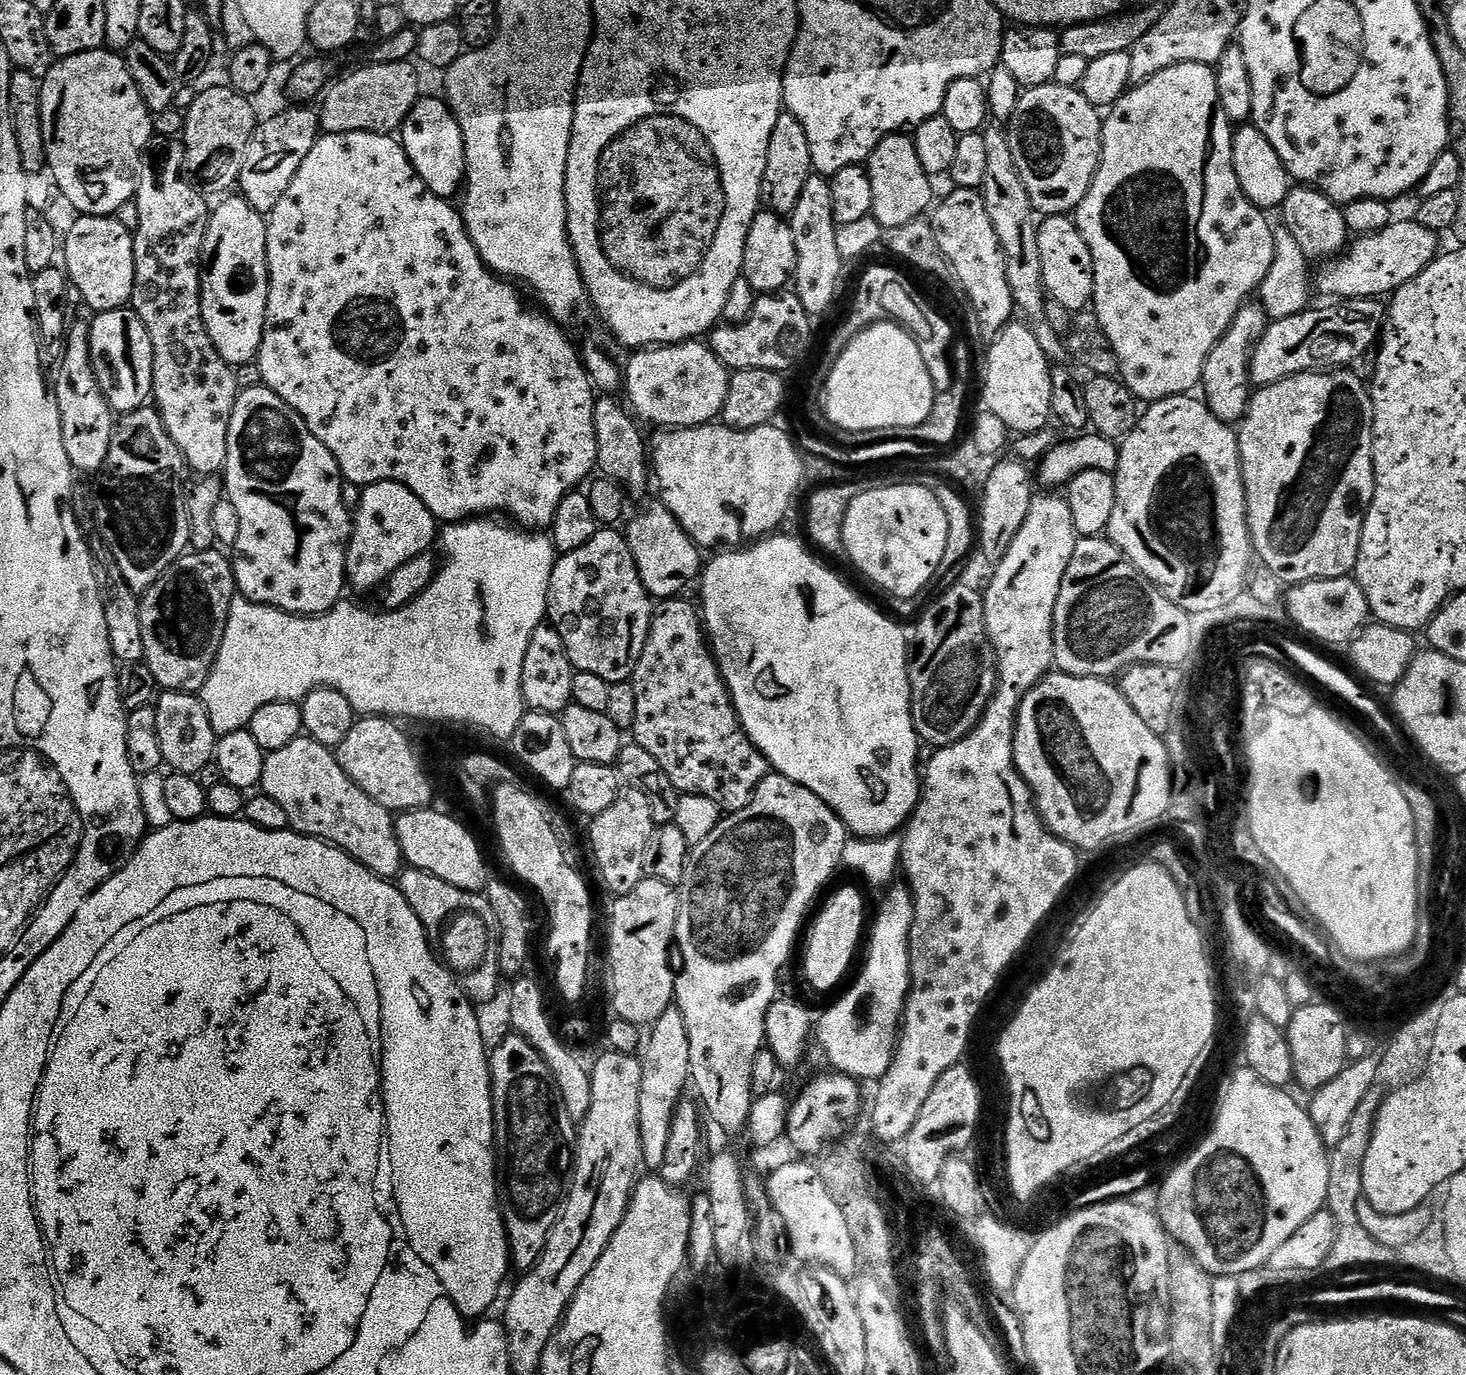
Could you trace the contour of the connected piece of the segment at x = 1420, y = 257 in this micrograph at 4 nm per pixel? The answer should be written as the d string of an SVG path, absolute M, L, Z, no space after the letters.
M1408 218L1408 220L1400 220L1400 221L1399 220L1400 219L1397 219L1395 222L1389 224L1386 230L1382 230L1378 234L1374 234L1373 236L1359 237L1359 239L1355 241L1356 245L1354 245L1355 243L1353 243L1351 247L1349 247L1347 251L1345 251L1343 255L1341 255L1339 259L1335 261L1335 263L1333 263L1331 266L1328 266L1328 267L1333 266L1333 268L1326 269L1325 272L1322 273L1320 276L1321 294L1324 296L1341 296L1341 298L1344 299L1341 301L1344 302L1356 302L1352 300L1358 299L1359 296L1384 296L1385 295L1384 297L1387 297L1389 294L1397 292L1398 289L1400 289L1401 286L1404 285L1406 282L1410 282L1413 278L1415 278L1415 276L1417 276L1418 273L1420 273L1426 267L1426 265L1431 264L1432 261L1435 260L1438 255L1438 249L1436 249L1436 240L1438 240L1437 233L1431 232L1430 230L1426 230L1422 225L1417 224L1415 219Z

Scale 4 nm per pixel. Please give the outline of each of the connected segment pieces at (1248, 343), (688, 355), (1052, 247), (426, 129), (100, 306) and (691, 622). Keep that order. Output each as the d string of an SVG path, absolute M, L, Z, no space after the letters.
M1259 307L1241 310L1232 319L1220 343L1210 350L1206 358L1206 366L1200 375L1200 384L1204 393L1202 399L1208 406L1208 411L1220 421L1221 424L1239 425L1246 413L1248 413L1248 402L1250 399L1250 369L1254 355L1254 346L1259 344L1264 333L1270 327L1270 317L1267 312Z
M701 341L656 346L633 353L624 368L624 392L639 416L668 430L713 423L722 413L731 373Z
M1071 215L1045 216L1039 221L1038 254L1042 262L1042 276L1047 295L1052 296L1064 308L1072 312L1086 309L1092 302L1092 291L1096 283L1092 273L1090 246L1086 246L1084 235Z
M425 102L417 103L416 107L408 112L401 123L398 138L404 149L410 164L413 166L416 175L423 181L426 190L442 199L453 199L453 195L459 193L464 176L464 162L462 159L463 136L460 125L455 122L449 124L438 124L438 110L434 106L428 106Z
M77 215L76 221L62 236L62 264L67 279L80 291L80 296L93 309L93 313L113 312L131 301L134 286L133 233L112 216Z
M684 598L665 599L653 615L648 640L630 681L636 699L636 713L630 732L636 735L633 736L635 743L640 744L642 750L650 750L650 754L658 758L658 766L662 766L677 793L705 796L721 809L733 813L747 806L756 788L769 776L770 765L740 725L720 669L714 666L701 613L693 604L687 604Z

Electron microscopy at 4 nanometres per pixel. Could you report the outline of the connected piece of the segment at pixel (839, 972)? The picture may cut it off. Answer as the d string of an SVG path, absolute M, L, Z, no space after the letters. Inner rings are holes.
M840 888L824 904L816 921L807 929L804 944L804 976L816 992L828 992L840 983L852 968L852 959L860 948L860 935L865 935L864 896L856 888ZM809 931L809 932L808 932ZM808 936L808 941L807 940ZM844 980L844 981L843 981Z

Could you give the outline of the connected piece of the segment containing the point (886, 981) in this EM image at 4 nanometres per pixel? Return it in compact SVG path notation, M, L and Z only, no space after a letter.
M896 887L887 889L888 897L881 902L876 921L873 924L871 921L872 945L860 977L847 985L848 993L825 1010L824 1017L814 1028L814 1040L820 1043L820 1052L828 1059L827 1067L860 1082L879 1082L886 1070L890 1070L908 992L912 989L912 951L908 935L912 933L914 906L907 887Z

